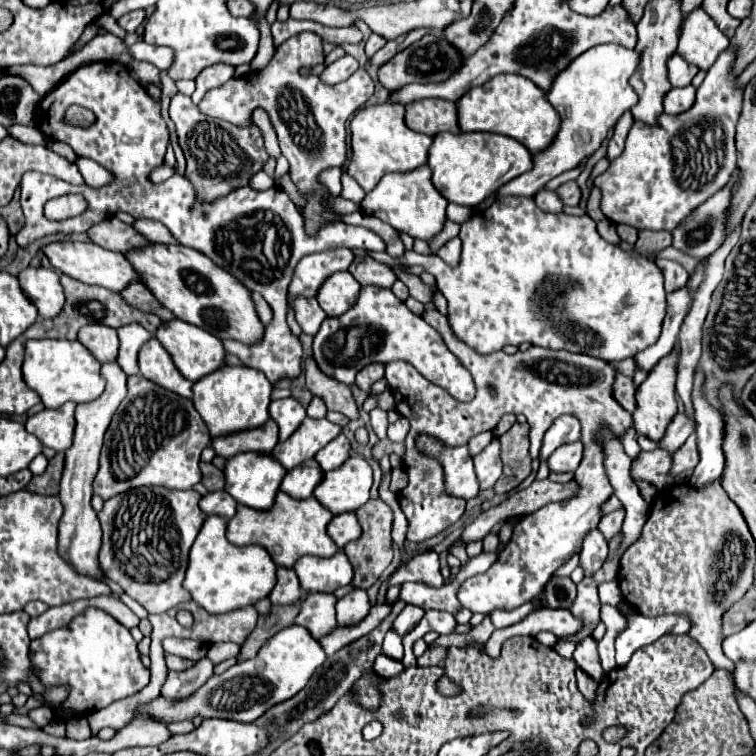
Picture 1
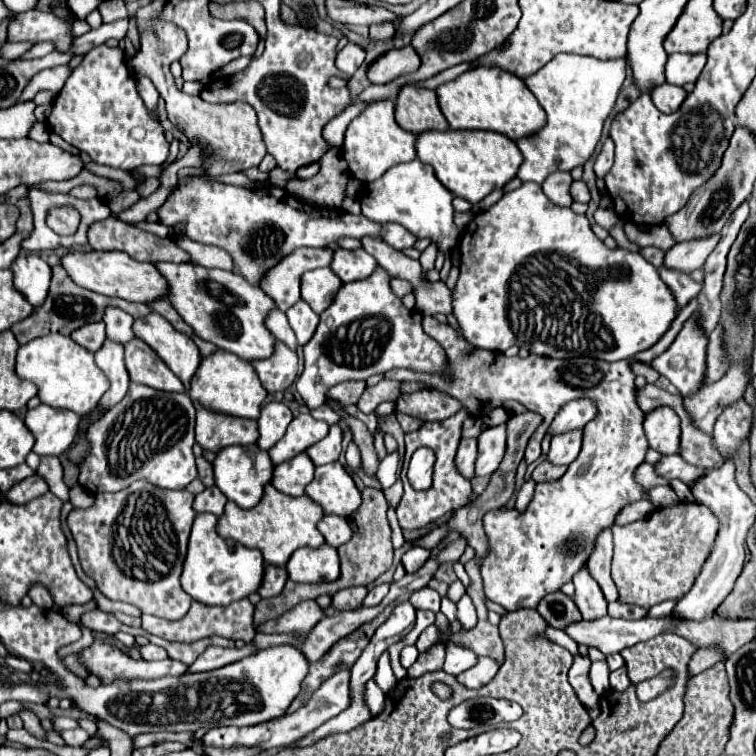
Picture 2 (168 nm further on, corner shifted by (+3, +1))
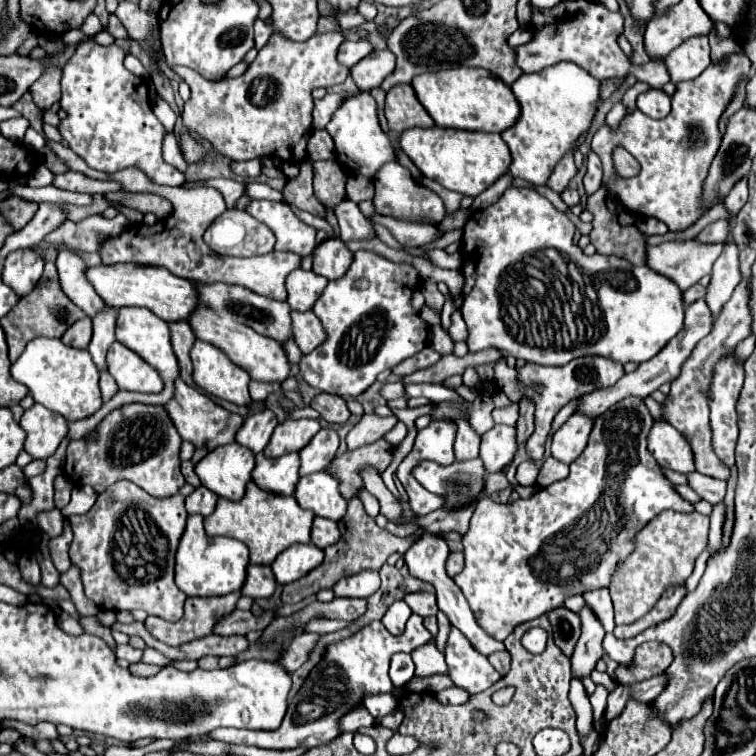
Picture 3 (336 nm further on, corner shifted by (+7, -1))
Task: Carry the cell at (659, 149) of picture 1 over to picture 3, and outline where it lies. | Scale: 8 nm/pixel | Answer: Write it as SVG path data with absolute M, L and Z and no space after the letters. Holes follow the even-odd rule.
M745 51L731 53L721 61L713 61L695 81L677 83L677 91L671 97L671 113L665 119L651 119L637 109L625 115L615 129L603 125L593 135L591 149L601 157L605 171L603 185L615 193L617 201L629 213L657 217L669 231L687 229L703 215L699 209L703 181L723 139L719 119L749 73L751 59ZM617 147L627 149L641 163L641 173L637 177L625 179L617 175L611 157Z

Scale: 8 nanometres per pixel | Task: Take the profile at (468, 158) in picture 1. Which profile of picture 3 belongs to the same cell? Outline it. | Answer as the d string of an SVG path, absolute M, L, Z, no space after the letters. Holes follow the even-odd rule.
M415 127L403 131L403 135L399 137L399 145L425 177L441 183L449 191L457 191L469 197L481 195L489 185L493 185L499 177L503 177L511 165L509 147L505 145L499 133Z

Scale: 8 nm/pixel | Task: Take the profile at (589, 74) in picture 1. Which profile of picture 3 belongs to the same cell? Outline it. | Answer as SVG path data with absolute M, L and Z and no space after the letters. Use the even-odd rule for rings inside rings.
M563 61L539 73L523 73L511 89L521 103L521 117L515 127L501 133L513 157L509 171L513 177L521 177L533 185L545 185L559 159L589 131L601 101L601 81L577 63Z

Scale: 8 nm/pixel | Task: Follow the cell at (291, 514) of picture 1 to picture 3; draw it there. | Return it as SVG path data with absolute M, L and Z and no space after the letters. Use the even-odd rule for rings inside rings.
M253 481L247 485L247 493L241 501L233 503L227 499L219 499L217 509L205 517L205 533L209 537L223 535L233 537L245 543L251 551L251 563L255 565L271 565L281 551L295 543L309 543L311 541L311 523L315 513L303 509L295 497L285 495L271 495L263 491Z

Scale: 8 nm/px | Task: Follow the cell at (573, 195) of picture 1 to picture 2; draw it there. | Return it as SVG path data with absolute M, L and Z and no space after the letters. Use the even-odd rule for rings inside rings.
M573 181L571 185L571 197L573 201L579 201L579 203L589 203L589 189L583 181Z

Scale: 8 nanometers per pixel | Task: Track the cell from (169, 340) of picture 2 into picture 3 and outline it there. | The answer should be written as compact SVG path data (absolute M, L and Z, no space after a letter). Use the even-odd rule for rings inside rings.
M123 307L123 309L119 309L119 315L117 315L117 341L127 345L129 349L133 349L135 353L139 353L149 365L153 365L159 371L159 375L165 381L165 389L157 395L143 395L143 403L157 403L157 405L169 403L171 395L175 395L175 379L179 379L179 361L171 349L167 323L163 323L163 319L159 319L155 313L151 313L147 309Z

